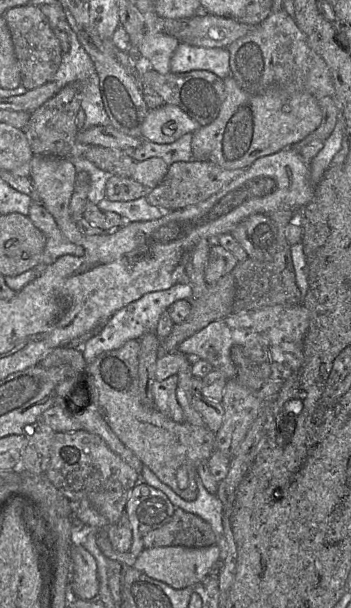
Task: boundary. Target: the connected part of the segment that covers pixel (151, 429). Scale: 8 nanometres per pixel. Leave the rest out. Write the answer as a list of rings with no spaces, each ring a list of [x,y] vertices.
[[[129,340],[120,348],[99,355],[92,363],[86,365],[84,371],[85,386],[92,403],[115,436],[130,449],[148,467],[158,479],[169,486],[179,497],[193,501],[197,497],[196,474],[198,466],[208,460],[215,451],[215,433],[206,426],[196,426],[186,422],[176,423],[166,418],[156,407],[145,406],[138,392],[138,365],[140,343]]]

